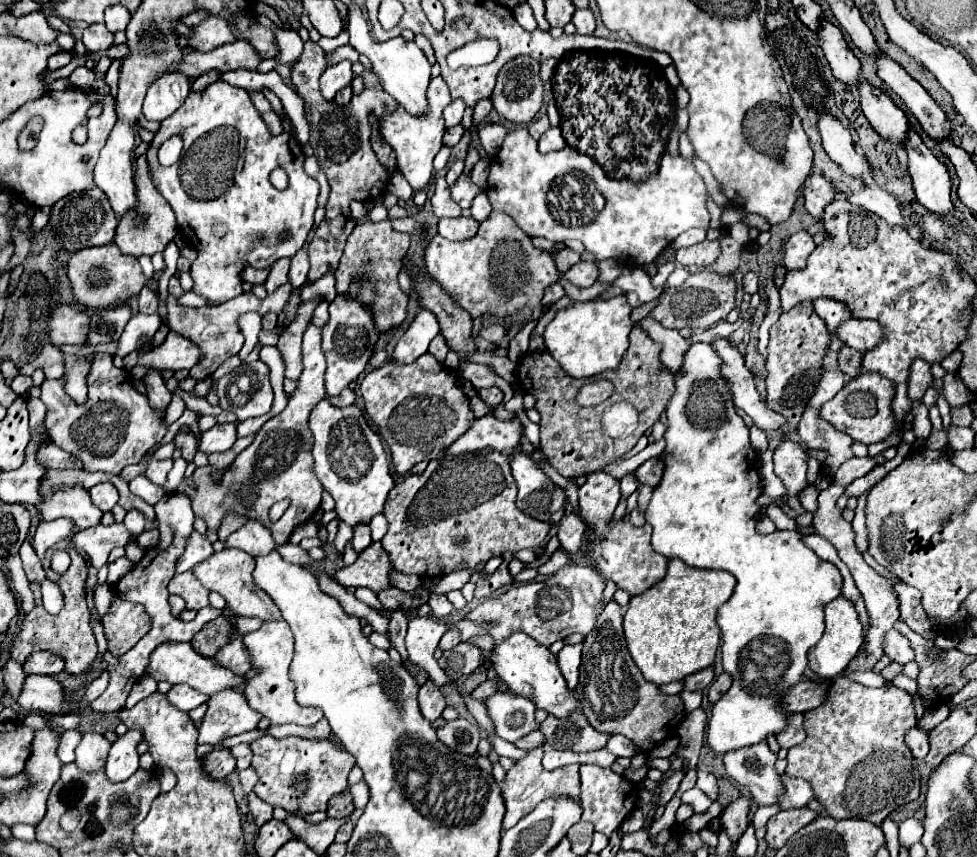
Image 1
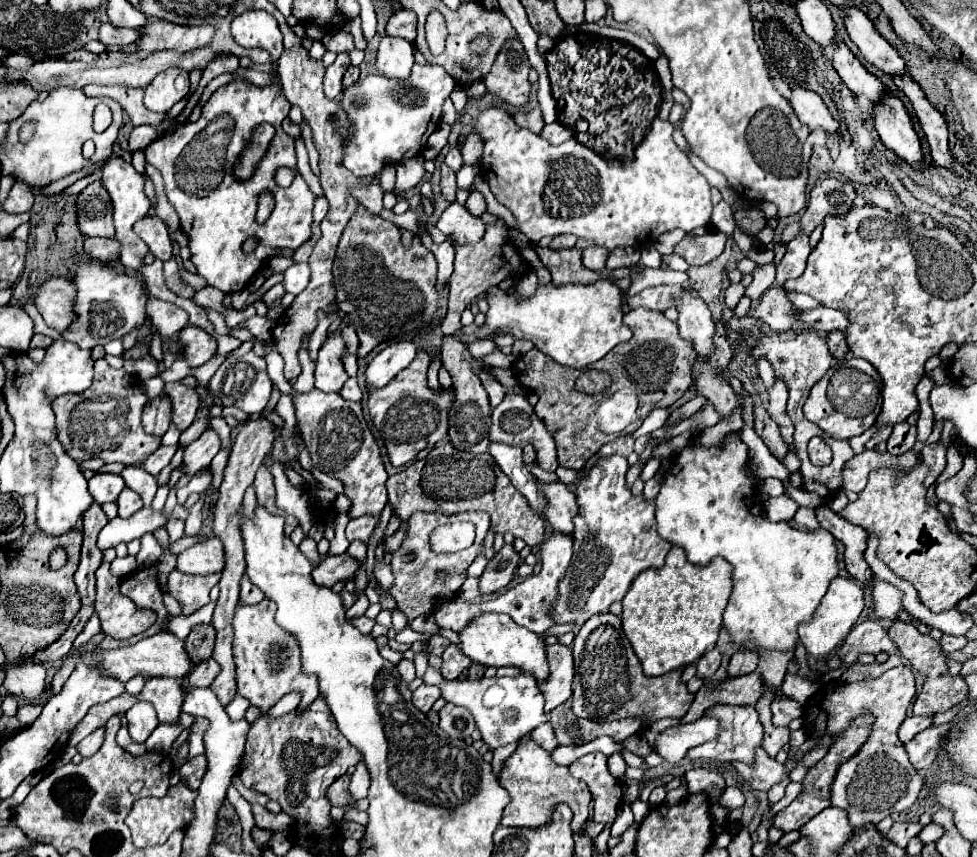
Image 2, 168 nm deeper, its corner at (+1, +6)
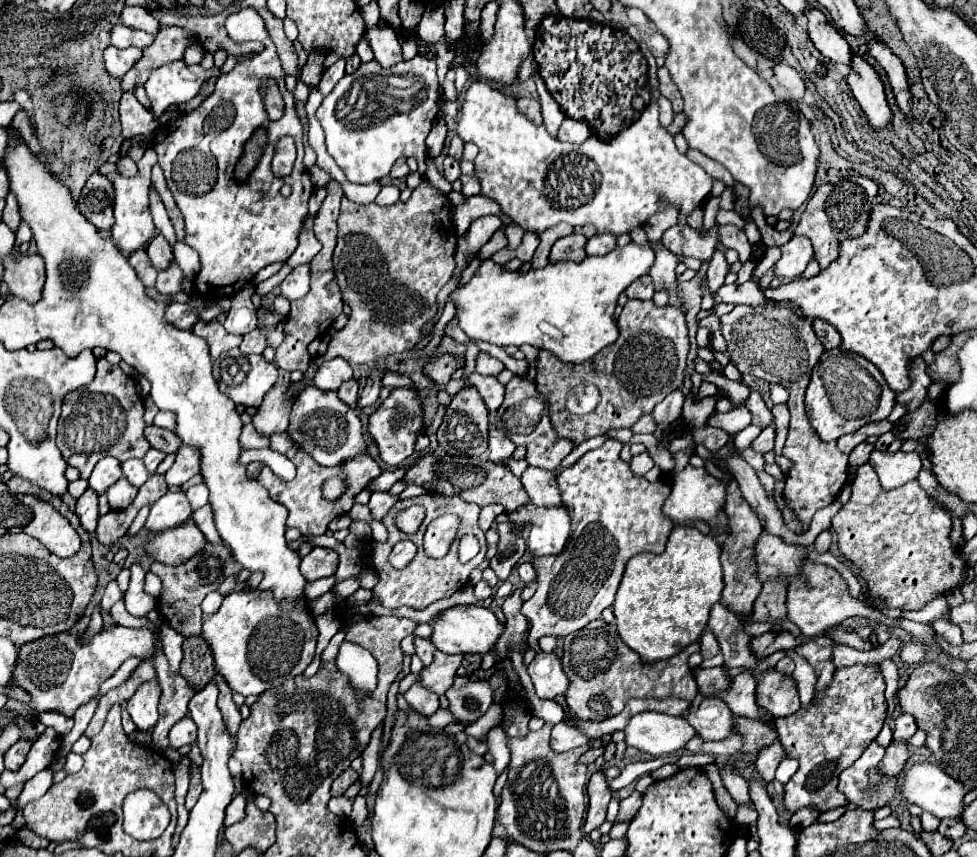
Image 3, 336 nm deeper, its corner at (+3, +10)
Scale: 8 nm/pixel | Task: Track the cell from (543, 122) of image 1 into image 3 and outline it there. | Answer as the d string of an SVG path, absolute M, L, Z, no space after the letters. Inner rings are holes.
M517 99L517 107L535 123L535 125L543 125L543 117L541 117L541 105L535 99Z

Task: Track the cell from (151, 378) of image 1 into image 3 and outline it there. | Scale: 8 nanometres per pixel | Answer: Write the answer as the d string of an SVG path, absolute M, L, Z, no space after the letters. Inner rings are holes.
M155 425L145 429L145 437L151 443L151 447L155 447L163 453L177 453L179 447L181 447L181 439L173 431L161 429L161 427L155 427Z

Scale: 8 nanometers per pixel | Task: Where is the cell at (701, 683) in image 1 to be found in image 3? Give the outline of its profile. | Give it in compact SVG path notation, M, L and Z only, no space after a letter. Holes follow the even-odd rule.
M709 629L701 635L701 655L705 657L705 659L709 659L709 657L715 657L717 653L721 651L721 647L717 645L717 639L713 637L713 633L709 633Z

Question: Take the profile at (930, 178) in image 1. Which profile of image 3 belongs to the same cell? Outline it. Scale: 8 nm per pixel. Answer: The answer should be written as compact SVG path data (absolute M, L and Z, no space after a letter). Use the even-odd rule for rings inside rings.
M859 55L851 57L847 83L849 83L855 99L859 101L861 109L869 117L869 123L875 129L883 129L887 123L891 123L891 109L885 99L883 83L881 83L877 71Z

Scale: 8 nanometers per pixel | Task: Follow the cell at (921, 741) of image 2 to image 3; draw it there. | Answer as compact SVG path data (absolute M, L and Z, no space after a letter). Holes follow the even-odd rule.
M893 741L885 751L885 757L879 761L877 771L881 775L899 775L905 767L907 759L909 759L907 743L905 741Z

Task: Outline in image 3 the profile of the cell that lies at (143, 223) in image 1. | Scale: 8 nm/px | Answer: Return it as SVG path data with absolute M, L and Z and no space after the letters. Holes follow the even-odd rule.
M157 235L157 237L149 243L147 255L149 255L151 265L153 265L157 271L165 271L165 269L171 265L171 261L173 261L171 245L169 245L169 241L167 241L163 235Z

